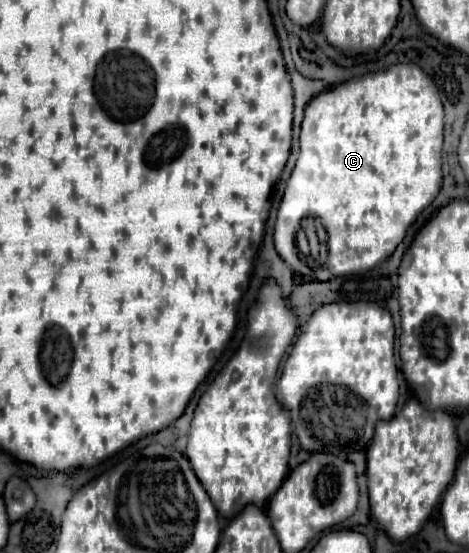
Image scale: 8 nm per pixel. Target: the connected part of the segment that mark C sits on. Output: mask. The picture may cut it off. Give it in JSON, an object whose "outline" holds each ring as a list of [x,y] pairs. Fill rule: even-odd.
{"outline":[[[405,63],[351,79],[309,101],[299,143],[299,159],[277,211],[275,249],[279,257],[305,281],[329,281],[333,277],[365,273],[393,255],[411,223],[427,205],[433,203],[441,189],[443,105],[439,91],[417,65]],[[307,217],[321,219],[329,237],[329,255],[323,267],[311,269],[305,259],[299,259],[295,249],[295,235],[301,221]]]}

